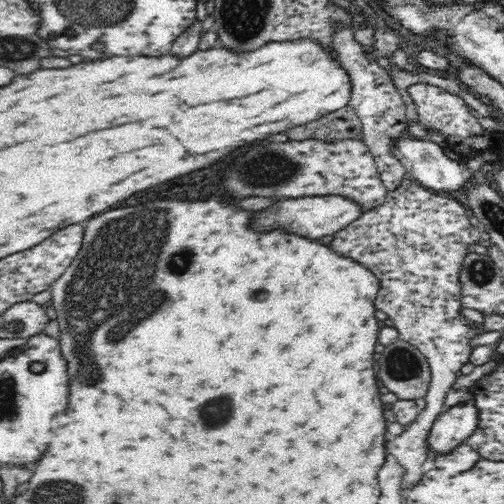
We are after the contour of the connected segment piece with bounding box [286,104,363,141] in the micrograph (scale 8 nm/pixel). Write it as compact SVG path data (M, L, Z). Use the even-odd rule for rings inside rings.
M348 104L344 108L328 114L328 116L322 116L322 118L314 120L314 122L308 122L308 124L286 130L286 136L292 138L292 140L294 138L296 140L316 138L319 141L362 140L363 124L356 116L354 108Z

